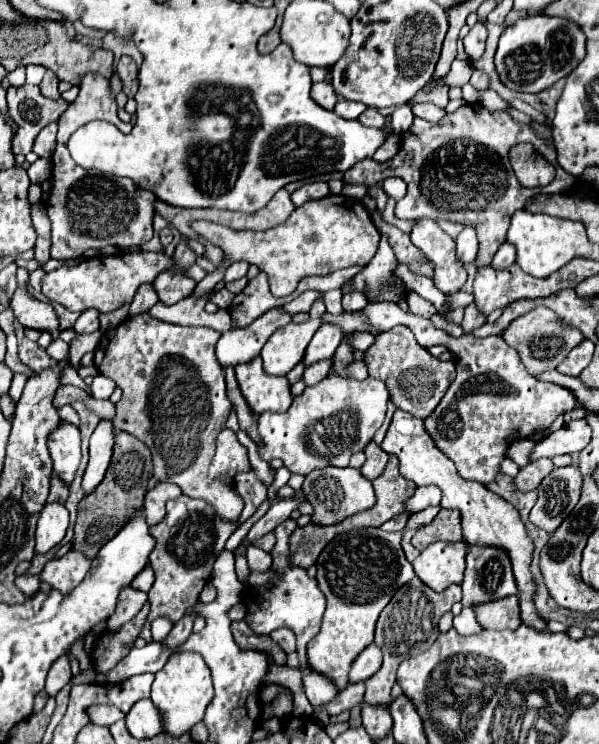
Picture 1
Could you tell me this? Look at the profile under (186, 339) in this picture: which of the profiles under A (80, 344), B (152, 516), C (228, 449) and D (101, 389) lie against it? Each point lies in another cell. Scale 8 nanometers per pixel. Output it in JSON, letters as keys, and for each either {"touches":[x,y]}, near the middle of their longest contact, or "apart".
{"A":{"touches":[98,341]},"B":{"touches":[174,484]},"C":{"touches":[211,462]},"D":{"touches":[109,377]}}

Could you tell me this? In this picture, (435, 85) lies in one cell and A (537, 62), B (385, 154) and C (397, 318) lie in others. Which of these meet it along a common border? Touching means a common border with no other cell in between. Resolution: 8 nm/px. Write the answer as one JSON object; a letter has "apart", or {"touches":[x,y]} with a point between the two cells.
{"A":"apart","B":"apart","C":"apart"}

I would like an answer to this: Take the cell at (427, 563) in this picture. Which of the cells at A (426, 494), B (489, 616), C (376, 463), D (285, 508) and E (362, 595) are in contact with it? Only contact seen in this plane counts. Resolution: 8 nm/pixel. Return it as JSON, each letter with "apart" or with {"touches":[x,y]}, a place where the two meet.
{"A":"apart","B":"apart","C":"apart","D":"apart","E":{"touches":[413,568]}}

